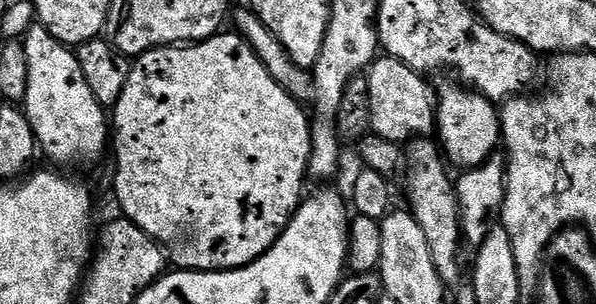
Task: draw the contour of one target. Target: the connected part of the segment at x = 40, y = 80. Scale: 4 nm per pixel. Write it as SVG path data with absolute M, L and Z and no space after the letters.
M40 23L34 24L33 28L25 34L23 38L25 42L25 50L27 51L27 95L23 102L25 117L31 123L31 131L37 137L37 144L42 154L46 153L52 164L57 167L65 167L61 165L85 165L88 161L97 161L108 150L111 145L111 121L107 116L106 106L99 103L99 99L95 99L95 95L91 95L91 87L87 87L87 79L83 79L83 67L79 67L79 59L76 52L70 46L64 45L59 39L55 39L55 35L51 35Z

